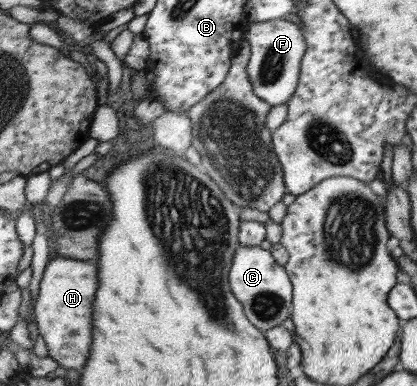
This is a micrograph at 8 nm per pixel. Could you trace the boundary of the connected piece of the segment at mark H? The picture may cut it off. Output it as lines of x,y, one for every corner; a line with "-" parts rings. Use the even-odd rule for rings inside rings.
53,257
39,284
39,293
33,303
37,333
45,341
48,356
67,369
83,367
93,349
93,305
99,291
99,267
90,260

